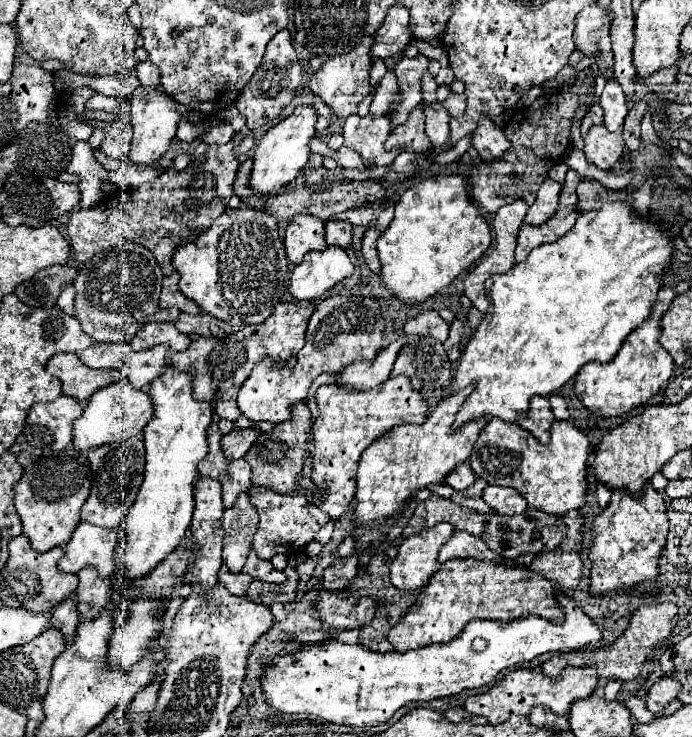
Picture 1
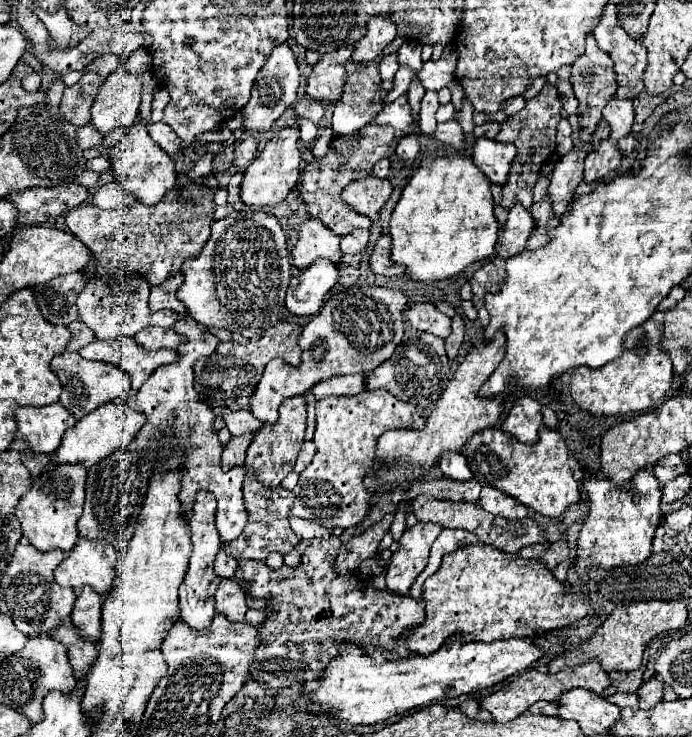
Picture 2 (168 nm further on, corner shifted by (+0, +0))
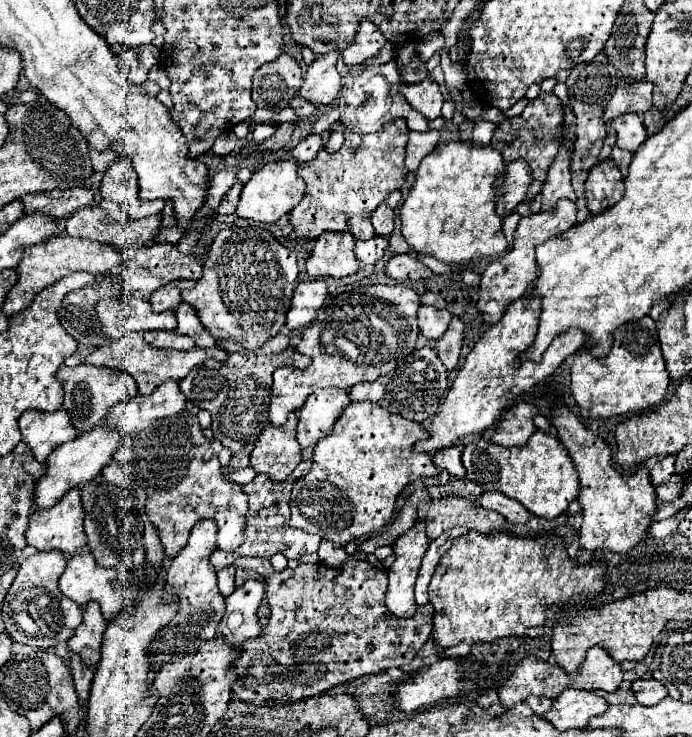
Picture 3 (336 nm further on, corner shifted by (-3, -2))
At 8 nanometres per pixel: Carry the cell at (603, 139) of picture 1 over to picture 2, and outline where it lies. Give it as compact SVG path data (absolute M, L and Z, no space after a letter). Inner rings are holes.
M612 138L602 140L598 150L592 150L586 160L584 160L584 180L590 182L600 182L606 176L614 174L620 166L622 154L618 154L616 142Z

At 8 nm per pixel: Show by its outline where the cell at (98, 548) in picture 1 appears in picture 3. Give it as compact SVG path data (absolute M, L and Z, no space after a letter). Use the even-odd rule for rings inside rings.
M81 552L81 554L75 554L69 562L67 562L67 568L65 572L61 574L59 578L59 590L75 600L79 606L85 606L87 602L91 600L97 600L99 606L101 606L101 612L105 616L105 620L111 620L119 610L123 609L123 590L121 590L121 580L115 572L115 568L101 568L95 560L93 560L93 554L89 552Z

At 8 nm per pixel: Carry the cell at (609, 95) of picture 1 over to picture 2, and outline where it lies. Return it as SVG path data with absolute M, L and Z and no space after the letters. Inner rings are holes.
M612 98L604 108L604 120L610 124L610 136L614 140L626 138L630 134L630 128L634 124L634 106L630 100Z

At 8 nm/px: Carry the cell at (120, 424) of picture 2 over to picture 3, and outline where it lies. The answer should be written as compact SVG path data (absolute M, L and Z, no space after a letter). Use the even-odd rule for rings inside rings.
M101 422L101 424L97 424L97 428L83 432L75 440L65 442L61 448L55 448L47 458L47 474L35 486L35 496L33 496L35 506L39 506L39 508L55 506L61 500L61 496L67 494L69 488L81 486L83 482L97 476L97 472L101 472L101 468L109 464L109 460L113 458L113 452L117 452L117 448L119 448L119 444L121 444L121 436L117 436L117 432L113 432L113 430L107 430L105 422Z

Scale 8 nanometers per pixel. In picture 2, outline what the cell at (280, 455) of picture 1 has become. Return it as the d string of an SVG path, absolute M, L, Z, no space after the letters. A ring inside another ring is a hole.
M304 396L286 398L280 406L280 418L276 424L264 424L252 438L250 450L246 454L244 468L254 474L264 486L280 486L282 478L292 472L294 462L298 458L300 446L304 442L304 430L306 430L306 400Z

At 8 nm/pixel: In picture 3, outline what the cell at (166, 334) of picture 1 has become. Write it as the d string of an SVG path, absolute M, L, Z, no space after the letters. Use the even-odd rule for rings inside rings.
M149 330L149 332L143 334L143 338L145 338L147 344L151 344L151 346L155 346L155 348L189 350L189 348L195 346L195 340L193 340L191 336L181 336L181 334L177 334L177 332L165 332L165 330L161 330L161 332Z

